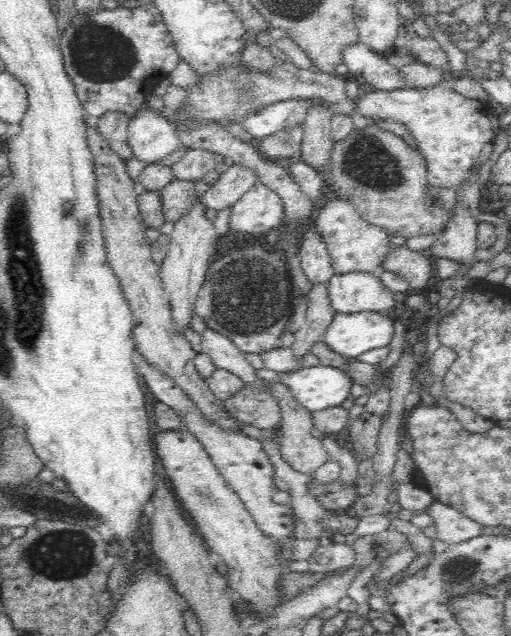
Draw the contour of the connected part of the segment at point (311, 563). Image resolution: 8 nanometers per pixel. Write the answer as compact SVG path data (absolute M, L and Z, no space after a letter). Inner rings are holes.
M331 544L318 546L308 560L308 568L313 572L330 574L353 565L356 556L354 547L347 544Z

